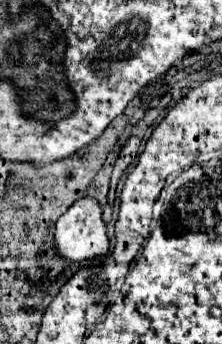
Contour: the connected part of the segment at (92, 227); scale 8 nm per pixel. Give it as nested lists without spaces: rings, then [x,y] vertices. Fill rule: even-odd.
[[[84,197],[68,207],[68,211],[56,223],[56,247],[64,259],[80,265],[108,253],[110,239],[108,239],[106,221],[102,217],[102,207],[98,201],[92,201],[92,197]]]

